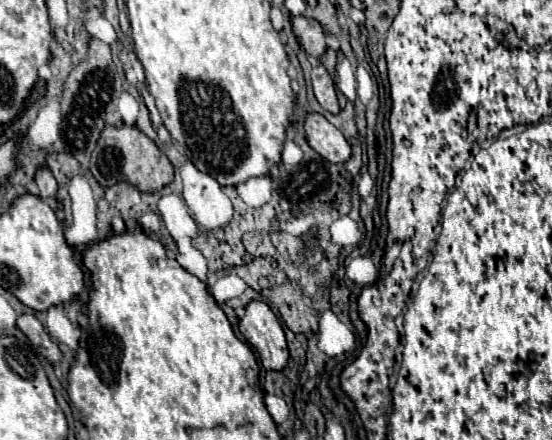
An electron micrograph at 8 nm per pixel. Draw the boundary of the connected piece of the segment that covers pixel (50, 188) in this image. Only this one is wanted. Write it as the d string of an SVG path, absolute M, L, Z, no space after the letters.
M48 168L38 170L34 180L36 180L38 188L40 188L40 198L48 200L48 198L54 198L54 196L56 196L56 192L58 192L58 184L56 184L56 178L52 176L52 172L50 172Z

